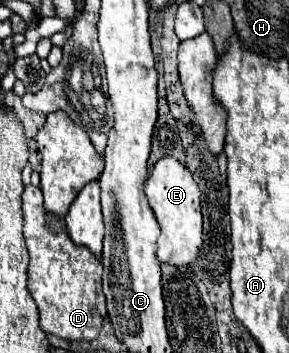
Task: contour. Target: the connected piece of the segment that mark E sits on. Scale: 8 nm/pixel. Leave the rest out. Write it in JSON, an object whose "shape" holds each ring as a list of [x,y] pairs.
{"shape":[[[162,157],[150,171],[144,185],[148,203],[160,223],[162,235],[158,239],[158,259],[168,265],[190,265],[196,261],[202,249],[202,211],[200,189],[192,179],[192,173],[174,157]]]}

